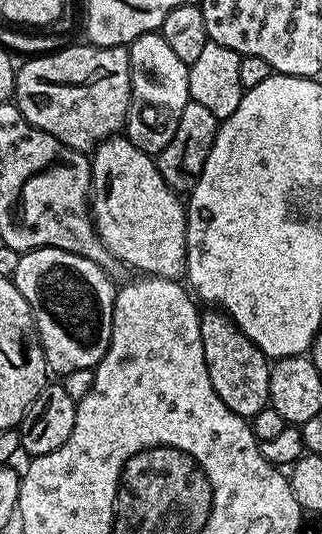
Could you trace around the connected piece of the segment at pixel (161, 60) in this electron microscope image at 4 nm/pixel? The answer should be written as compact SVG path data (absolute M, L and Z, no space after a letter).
M162 32L141 35L127 49L131 68L131 102L127 112L125 136L141 151L157 155L173 139L181 111L185 111L189 95L188 65L177 59L176 53L165 43Z

